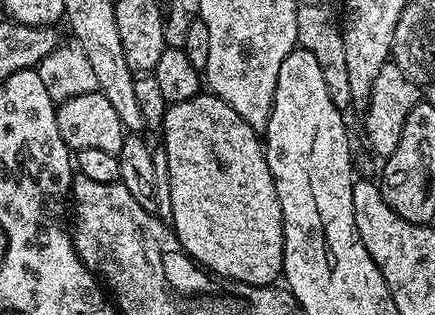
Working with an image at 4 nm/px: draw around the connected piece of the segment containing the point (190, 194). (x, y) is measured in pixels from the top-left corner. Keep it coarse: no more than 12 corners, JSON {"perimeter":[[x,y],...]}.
{"perimeter":[[210,93],[170,104],[171,227],[272,286],[283,214],[260,136]]}

